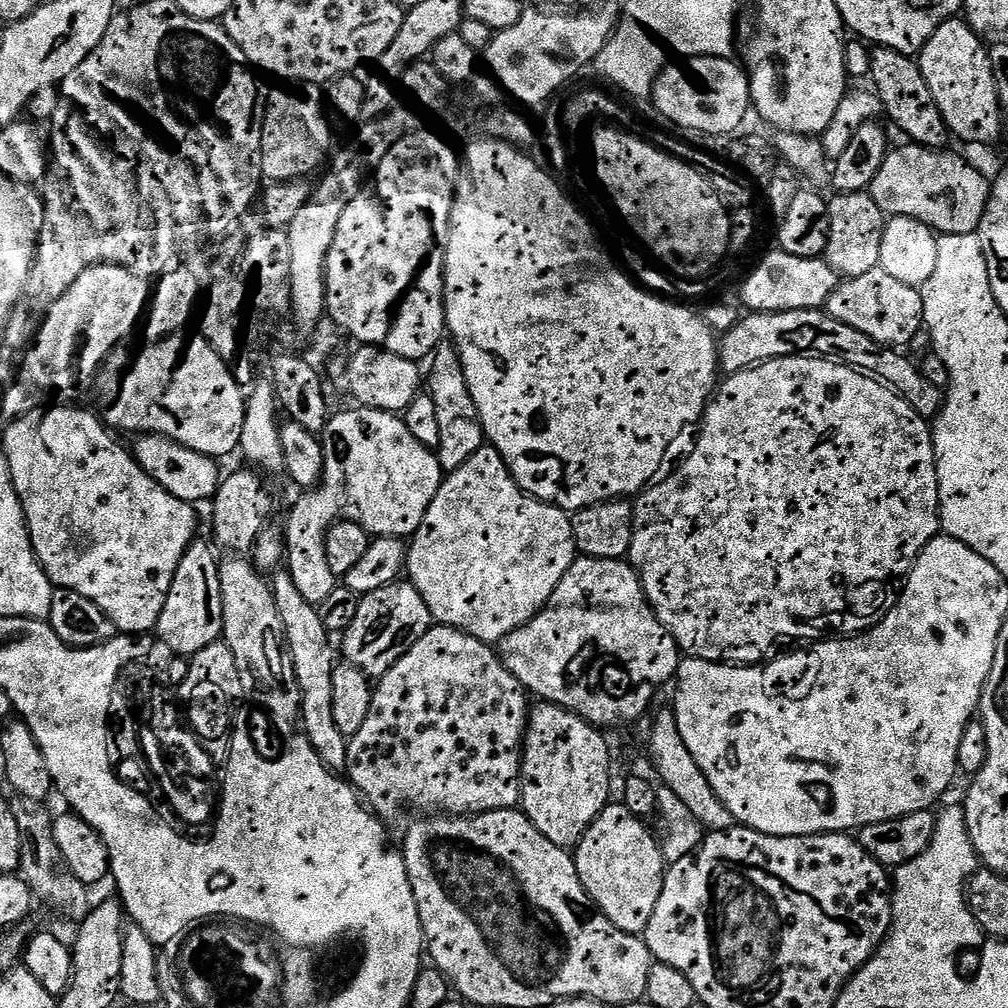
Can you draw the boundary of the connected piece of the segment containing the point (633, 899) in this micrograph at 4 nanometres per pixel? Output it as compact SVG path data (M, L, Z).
M610 802L574 849L578 878L592 903L618 930L629 934L642 934L646 930L650 914L658 906L666 871L661 845L644 824L647 823L622 802Z

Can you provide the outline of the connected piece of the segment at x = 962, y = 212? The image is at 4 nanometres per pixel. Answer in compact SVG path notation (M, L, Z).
M904 142L901 148L893 147L889 151L888 157L882 162L882 170L878 170L870 189L870 195L874 202L878 202L885 217L905 216L922 222L937 234L946 236L970 234L979 229L988 205L989 177L984 177L974 165L967 164L962 157L948 151L924 148L921 144L911 142Z

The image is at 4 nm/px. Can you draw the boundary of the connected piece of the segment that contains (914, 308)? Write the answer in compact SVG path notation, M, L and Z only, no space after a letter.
M882 267L870 270L870 274L862 274L853 280L845 279L830 294L826 305L829 316L838 322L874 338L874 342L887 344L897 350L911 345L912 339L921 335L924 328L924 307L920 289L906 286L906 282L898 282L891 274L886 274Z

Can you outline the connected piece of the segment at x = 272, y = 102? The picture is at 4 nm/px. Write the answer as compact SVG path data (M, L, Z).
M292 82L267 93L262 126L262 170L272 182L303 180L325 163L332 128L324 117L326 96L321 85Z

